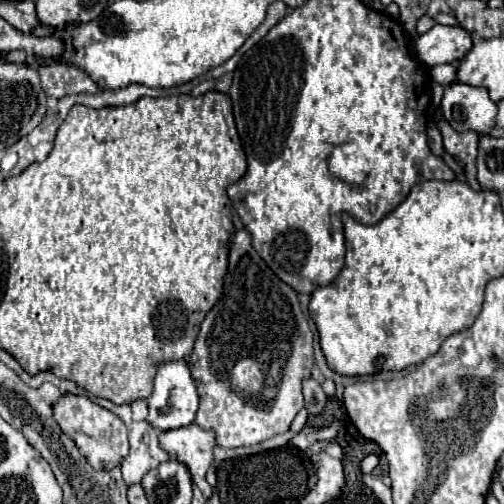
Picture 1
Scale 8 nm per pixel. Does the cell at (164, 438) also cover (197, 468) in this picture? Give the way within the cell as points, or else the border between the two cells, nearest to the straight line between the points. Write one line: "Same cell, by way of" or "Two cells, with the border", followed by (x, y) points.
Same cell, by way of (195, 464)

